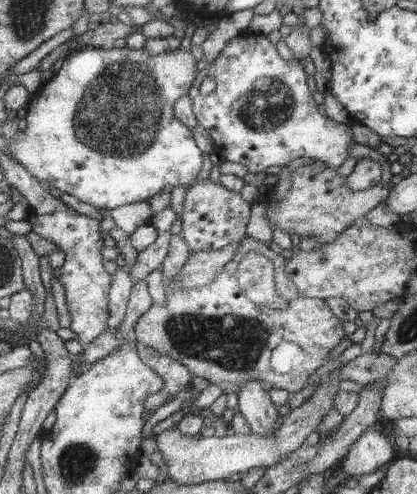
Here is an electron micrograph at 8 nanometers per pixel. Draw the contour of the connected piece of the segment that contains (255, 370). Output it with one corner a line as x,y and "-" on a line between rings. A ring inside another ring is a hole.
244,241
226,267
214,281
196,289
172,287
166,292
166,304
152,307
134,325
136,341
165,354
186,366
194,378
202,377
218,385
223,393
238,393
247,381
258,380
267,387
289,391
291,395
302,390
308,378
326,363
331,352
342,343
346,334
339,320
322,299
302,297
286,274
283,255
270,249
266,243
-
250,251
257,251
272,260
276,268
276,285
286,307
272,310
254,304
237,279
237,268
-
287,341
306,352
301,367
289,374
280,374
270,368
272,351

